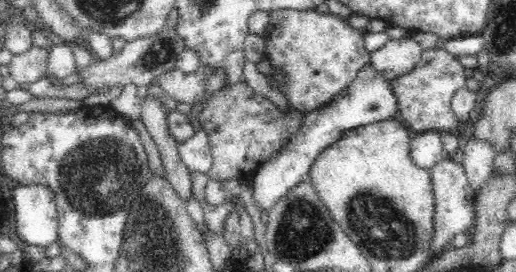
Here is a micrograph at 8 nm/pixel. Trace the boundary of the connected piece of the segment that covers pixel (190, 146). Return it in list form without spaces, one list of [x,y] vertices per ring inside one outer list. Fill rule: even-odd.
[[[200,127],[198,131],[194,131],[192,137],[179,143],[177,148],[181,160],[190,171],[206,174],[212,167],[213,157],[206,128]]]

